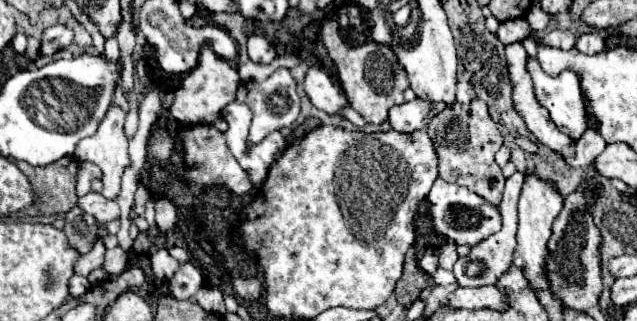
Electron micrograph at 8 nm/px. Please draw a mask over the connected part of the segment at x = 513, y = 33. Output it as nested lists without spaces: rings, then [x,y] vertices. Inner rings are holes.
[[[518,18],[518,20],[502,22],[498,32],[496,32],[496,38],[506,46],[506,44],[512,44],[512,42],[524,40],[528,34],[530,34],[530,26],[526,24],[524,18]]]

